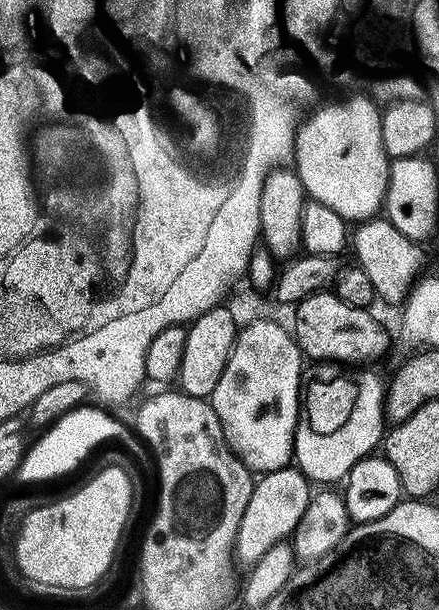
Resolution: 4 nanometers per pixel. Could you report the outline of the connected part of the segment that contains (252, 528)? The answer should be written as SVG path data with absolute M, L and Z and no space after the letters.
M298 466L262 473L255 480L249 506L245 506L245 515L241 517L241 526L237 530L234 551L238 559L260 560L273 546L286 541L294 533L297 522L301 522L301 514L305 514L305 506L309 506L312 495L312 481Z

